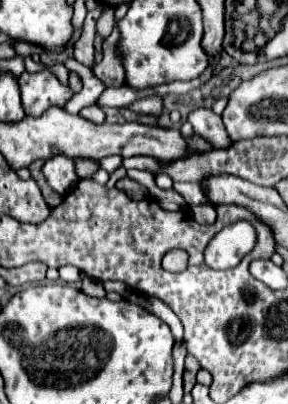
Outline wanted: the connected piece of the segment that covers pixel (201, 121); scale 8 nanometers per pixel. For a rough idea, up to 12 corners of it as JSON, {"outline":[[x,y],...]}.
{"outline":[[210,109],[188,115],[196,135],[214,149],[230,147],[222,117]]}

